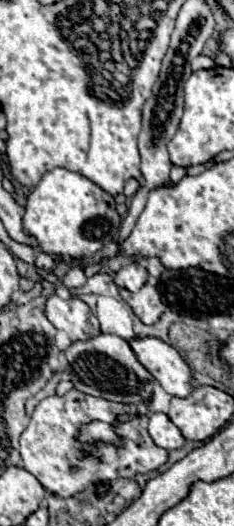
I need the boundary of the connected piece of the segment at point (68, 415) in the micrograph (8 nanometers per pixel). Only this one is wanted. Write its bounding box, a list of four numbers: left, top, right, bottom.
[20,389,168,497]

